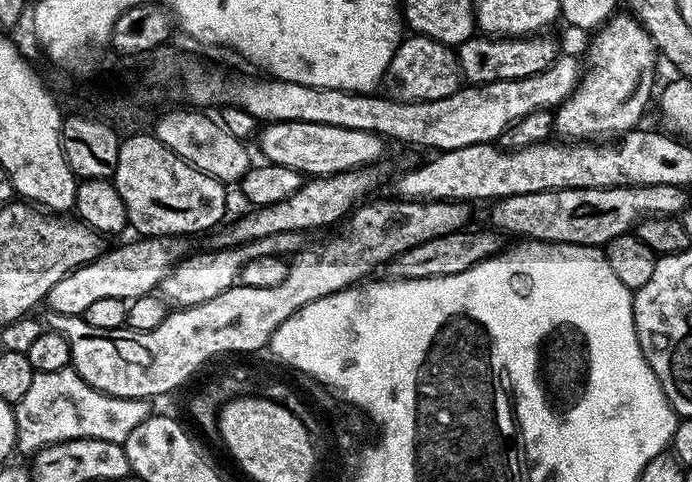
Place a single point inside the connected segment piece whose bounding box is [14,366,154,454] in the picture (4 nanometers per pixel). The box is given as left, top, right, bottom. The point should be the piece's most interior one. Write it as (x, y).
(60, 405)

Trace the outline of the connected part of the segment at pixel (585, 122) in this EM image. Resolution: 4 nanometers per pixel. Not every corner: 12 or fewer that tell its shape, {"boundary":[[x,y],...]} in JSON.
{"boundary":[[631,14],[595,29],[554,112],[568,142],[633,131],[658,49]]}

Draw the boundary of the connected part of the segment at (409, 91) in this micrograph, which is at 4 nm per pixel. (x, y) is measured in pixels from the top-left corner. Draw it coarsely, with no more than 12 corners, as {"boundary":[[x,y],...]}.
{"boundary":[[408,34],[382,92],[402,102],[454,94],[455,47]]}

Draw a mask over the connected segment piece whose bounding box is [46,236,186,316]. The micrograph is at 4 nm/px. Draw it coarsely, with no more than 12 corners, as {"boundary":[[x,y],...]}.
{"boundary":[[175,236],[136,238],[50,286],[58,316],[155,293],[185,255]]}

